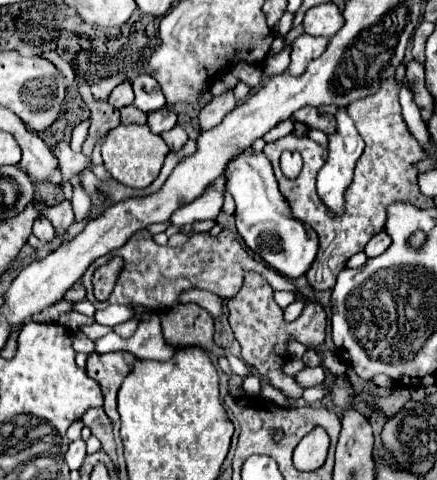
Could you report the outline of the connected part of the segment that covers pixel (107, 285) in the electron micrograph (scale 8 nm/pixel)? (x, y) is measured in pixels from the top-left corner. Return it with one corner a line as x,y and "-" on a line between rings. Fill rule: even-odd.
113,258
109,264
101,266
95,276
93,276
93,286
95,286
95,296
99,300
107,300
107,296
111,294
115,280
119,276
119,268
121,268
121,260

